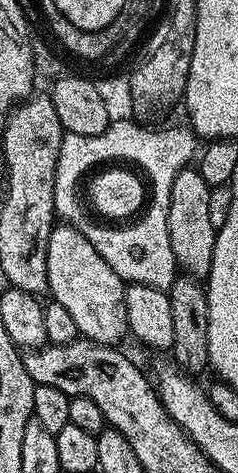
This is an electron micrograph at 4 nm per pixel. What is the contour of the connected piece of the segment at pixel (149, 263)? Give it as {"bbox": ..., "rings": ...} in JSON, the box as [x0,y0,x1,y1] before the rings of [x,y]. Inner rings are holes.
{"bbox":[55,119,200,291],"rings":[[[115,119],[105,132],[96,137],[67,133],[61,143],[61,155],[57,159],[55,216],[62,224],[81,231],[81,235],[85,235],[85,239],[89,239],[89,243],[97,247],[97,255],[101,255],[101,259],[105,259],[105,263],[109,263],[109,267],[117,271],[124,283],[148,285],[167,291],[177,276],[167,222],[169,191],[173,191],[173,179],[177,179],[179,172],[196,160],[200,149],[200,138],[196,137],[195,130],[190,127],[146,129],[135,121]],[[108,163],[130,163],[142,170],[149,182],[149,204],[145,212],[134,223],[120,224],[120,229],[114,229],[116,226],[111,223],[100,223],[95,219],[90,221],[87,218],[89,209],[85,204],[84,194],[80,192],[88,174],[96,167],[103,167]]]}

